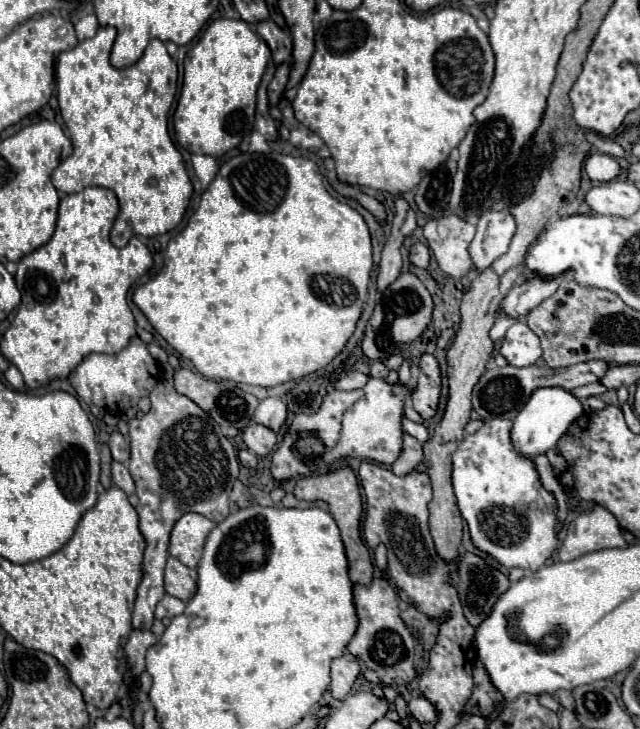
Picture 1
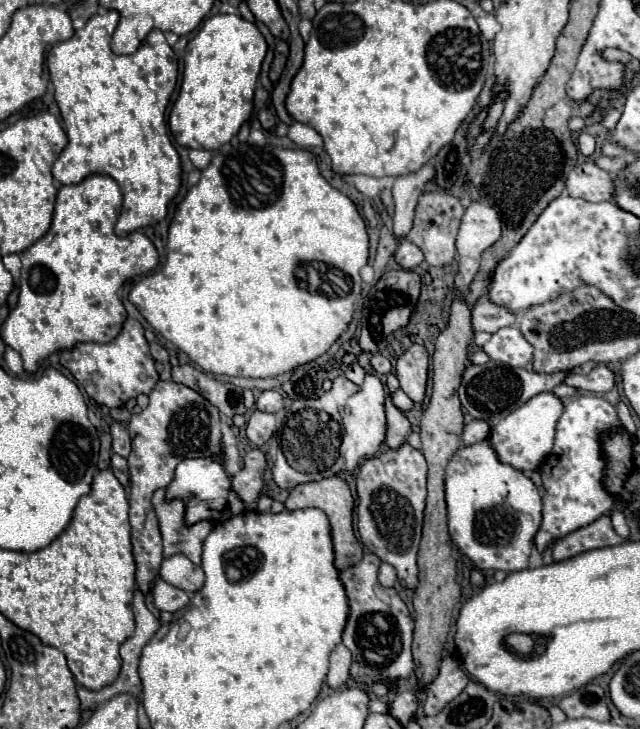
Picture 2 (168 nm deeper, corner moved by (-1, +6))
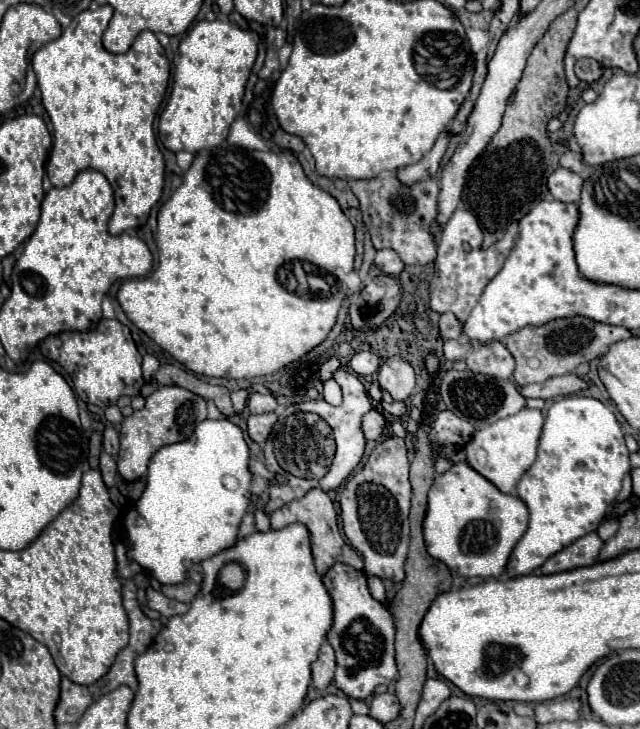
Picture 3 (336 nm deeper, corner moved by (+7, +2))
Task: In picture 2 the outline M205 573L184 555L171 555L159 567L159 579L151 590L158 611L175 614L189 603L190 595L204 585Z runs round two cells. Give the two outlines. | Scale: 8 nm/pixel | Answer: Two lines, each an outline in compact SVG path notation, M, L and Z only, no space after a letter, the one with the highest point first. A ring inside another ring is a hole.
M178 554L163 559L159 567L159 578L191 595L204 585L205 573L201 566Z
M162 578L157 579L151 591L155 608L158 611L169 611L169 613L175 614L179 610L183 610L189 603L189 594L170 585L170 583L166 583Z

